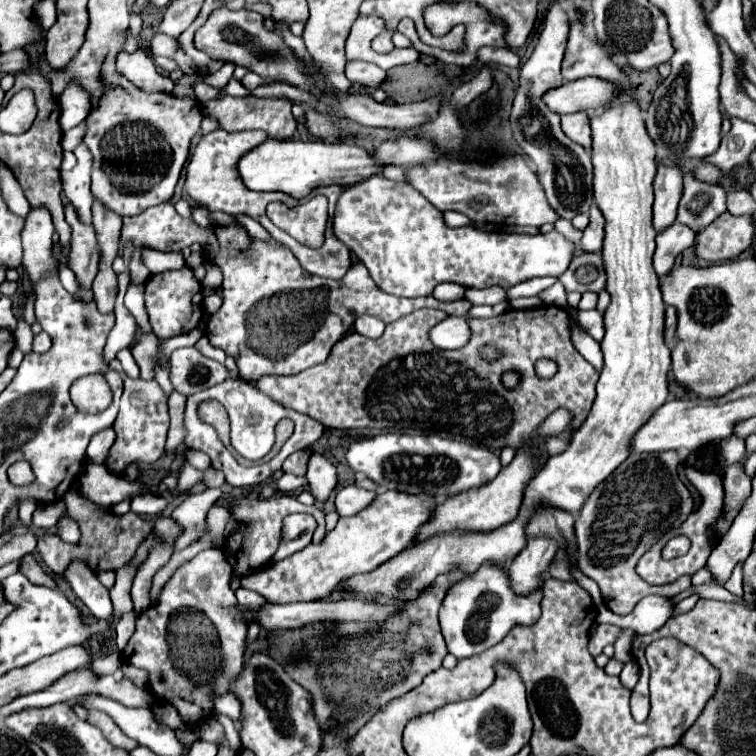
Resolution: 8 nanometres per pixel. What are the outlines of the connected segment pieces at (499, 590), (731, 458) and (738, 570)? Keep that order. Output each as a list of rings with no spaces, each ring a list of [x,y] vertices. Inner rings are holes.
[[[484,563],[476,575],[458,581],[448,591],[440,609],[440,625],[448,651],[458,659],[466,659],[494,647],[508,635],[514,625],[532,625],[536,617],[540,617],[540,591],[528,597],[514,595],[512,589],[508,589],[506,571],[492,567],[492,563]]]
[[[735,435],[721,441],[720,444],[722,455],[726,460],[726,465],[739,462],[746,455],[745,440]]]
[[[744,561],[734,567],[734,573],[732,573],[732,577],[728,579],[728,583],[726,583],[726,589],[732,591],[732,593],[736,593],[736,595],[742,595],[742,579],[744,579],[742,567],[744,567]]]

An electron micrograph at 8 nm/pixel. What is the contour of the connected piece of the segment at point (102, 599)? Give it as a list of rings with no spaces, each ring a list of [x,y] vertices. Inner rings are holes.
[[[72,563],[72,567],[68,567],[68,571],[64,573],[64,579],[72,585],[74,593],[96,619],[108,621],[112,617],[114,607],[108,589],[98,581],[96,575],[92,575],[92,571],[88,571],[88,567],[84,567],[84,563]]]

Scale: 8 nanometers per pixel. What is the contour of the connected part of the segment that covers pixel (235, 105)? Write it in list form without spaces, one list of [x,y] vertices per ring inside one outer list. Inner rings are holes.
[[[224,97],[218,101],[204,103],[204,115],[216,117],[220,121],[220,127],[226,131],[246,131],[246,129],[260,129],[266,131],[270,139],[286,141],[296,131],[296,119],[292,115],[292,101],[286,97]]]

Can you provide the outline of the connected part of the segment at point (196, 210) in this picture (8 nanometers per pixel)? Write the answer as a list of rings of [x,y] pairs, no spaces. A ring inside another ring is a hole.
[[[200,205],[192,207],[192,219],[194,219],[200,227],[210,227],[210,211],[204,209],[204,207],[200,207]]]

